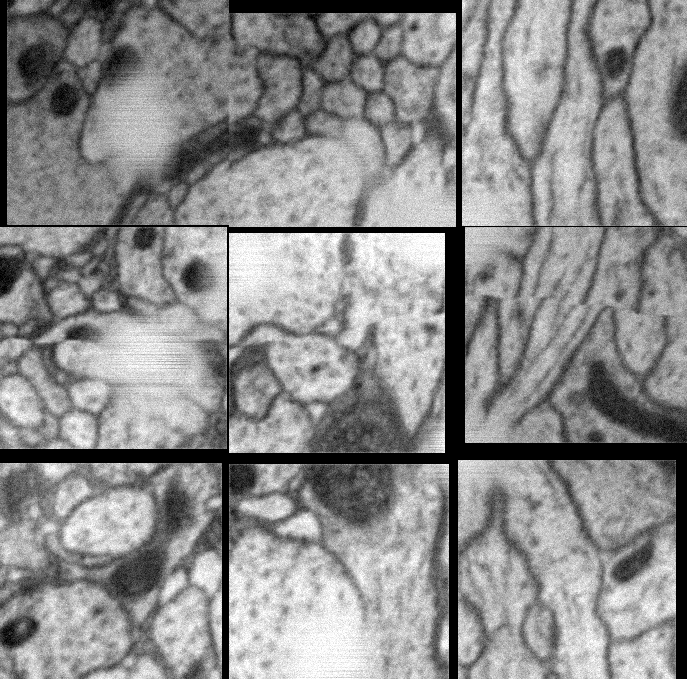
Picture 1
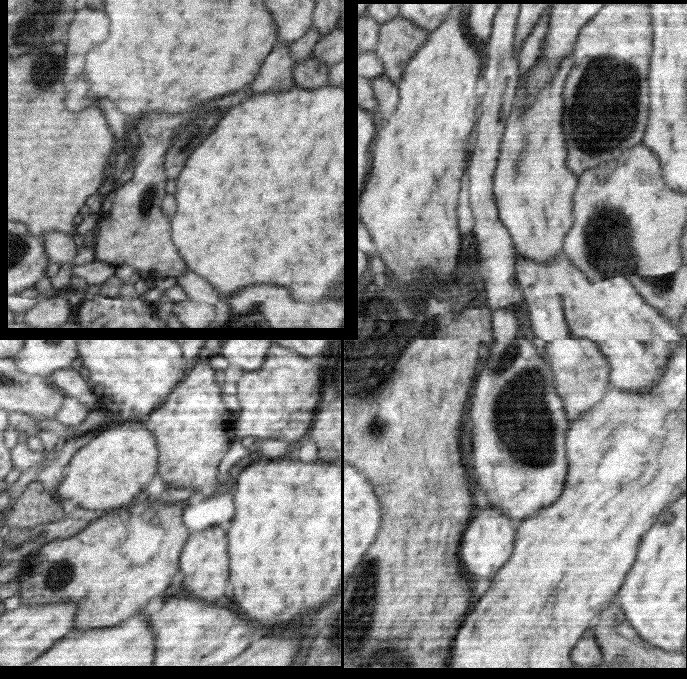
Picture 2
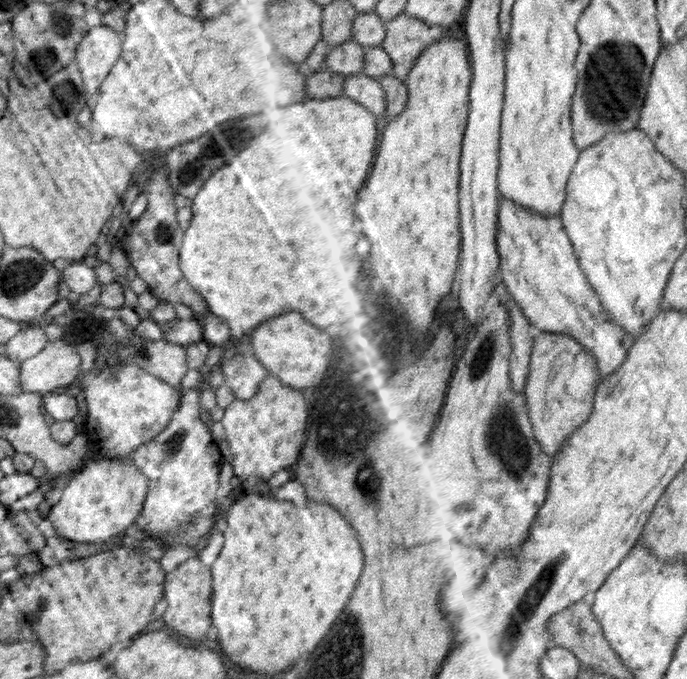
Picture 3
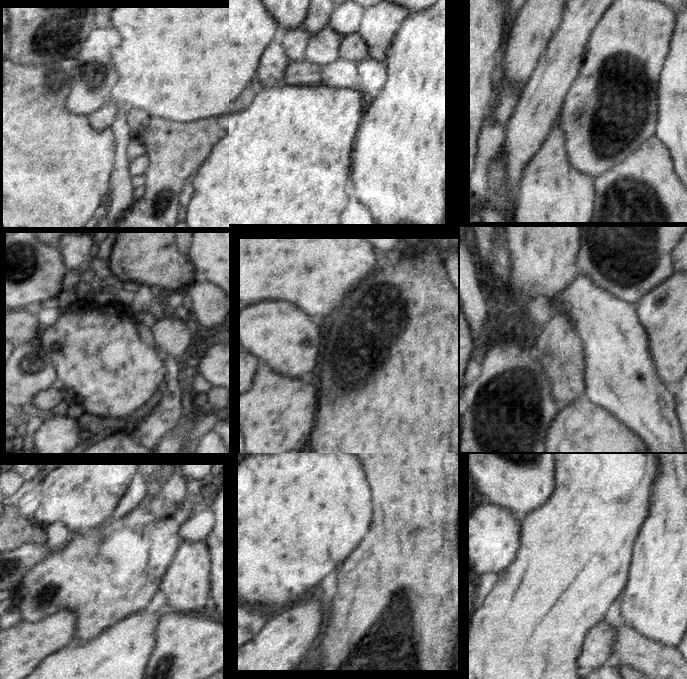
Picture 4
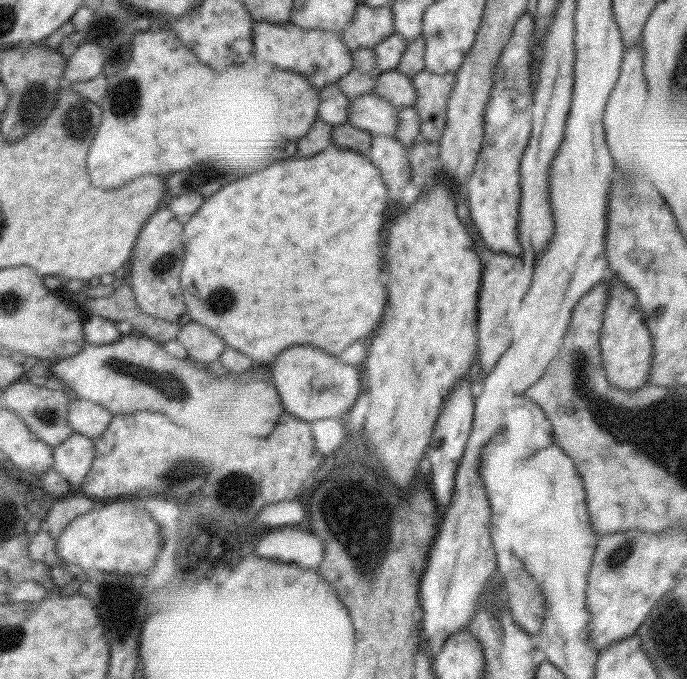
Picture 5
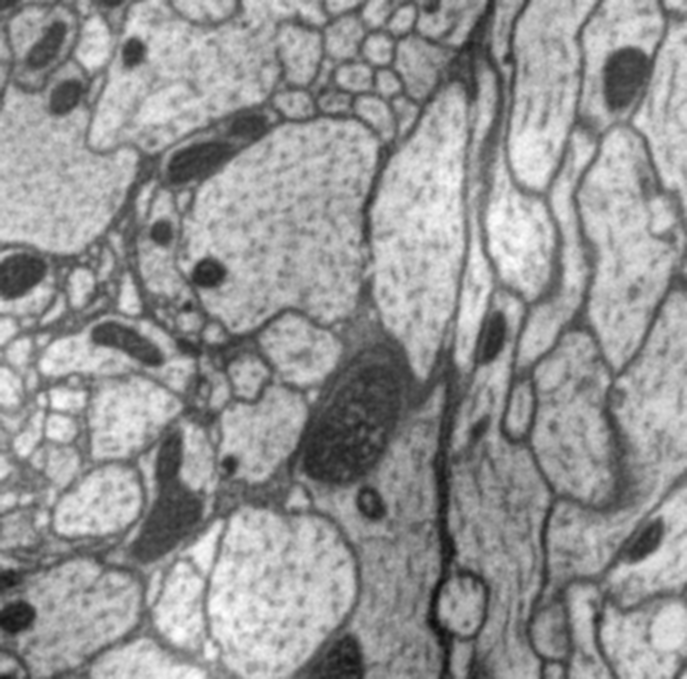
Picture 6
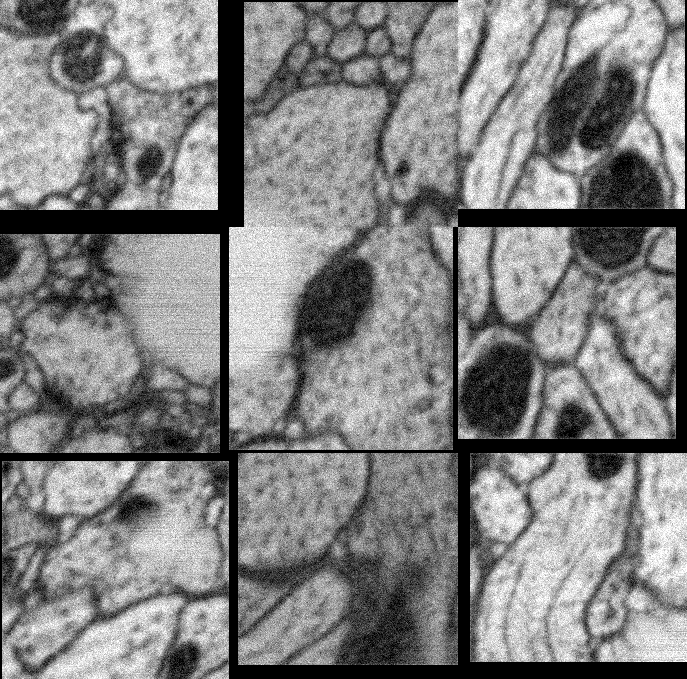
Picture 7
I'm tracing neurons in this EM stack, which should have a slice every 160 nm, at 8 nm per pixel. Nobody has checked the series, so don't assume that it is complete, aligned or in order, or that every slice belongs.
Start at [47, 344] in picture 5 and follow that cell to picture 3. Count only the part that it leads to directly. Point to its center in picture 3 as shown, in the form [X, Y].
[26, 286]

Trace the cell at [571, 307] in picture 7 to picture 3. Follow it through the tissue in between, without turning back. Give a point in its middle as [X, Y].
[563, 378]

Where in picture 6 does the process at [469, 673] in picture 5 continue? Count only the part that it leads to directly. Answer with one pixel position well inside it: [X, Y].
[461, 610]

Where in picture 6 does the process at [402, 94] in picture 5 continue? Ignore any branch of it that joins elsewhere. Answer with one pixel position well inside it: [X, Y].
[378, 48]

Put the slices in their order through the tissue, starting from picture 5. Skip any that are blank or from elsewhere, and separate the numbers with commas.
5, 1, 6, 3, 2, 4, 7

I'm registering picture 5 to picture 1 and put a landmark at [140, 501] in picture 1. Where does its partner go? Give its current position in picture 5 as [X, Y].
[132, 507]

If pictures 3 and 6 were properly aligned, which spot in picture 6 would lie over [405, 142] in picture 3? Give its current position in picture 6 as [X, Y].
[408, 151]

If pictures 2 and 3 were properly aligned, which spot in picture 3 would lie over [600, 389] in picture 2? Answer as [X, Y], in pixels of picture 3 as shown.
[580, 393]

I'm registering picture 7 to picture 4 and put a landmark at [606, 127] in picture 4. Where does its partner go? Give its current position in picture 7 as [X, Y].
[592, 114]

